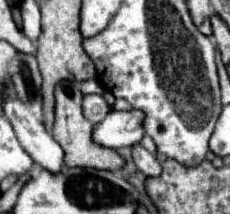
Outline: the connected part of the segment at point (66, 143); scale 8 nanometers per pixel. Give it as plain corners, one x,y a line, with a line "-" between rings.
60,83
56,87
56,123
54,123
54,139
62,145
66,153
66,165
68,167
94,167
94,169
108,169
108,171
118,171
124,167
124,159
108,147
102,147
92,141
92,131
94,123
90,123
84,113
82,113
82,91
78,83

